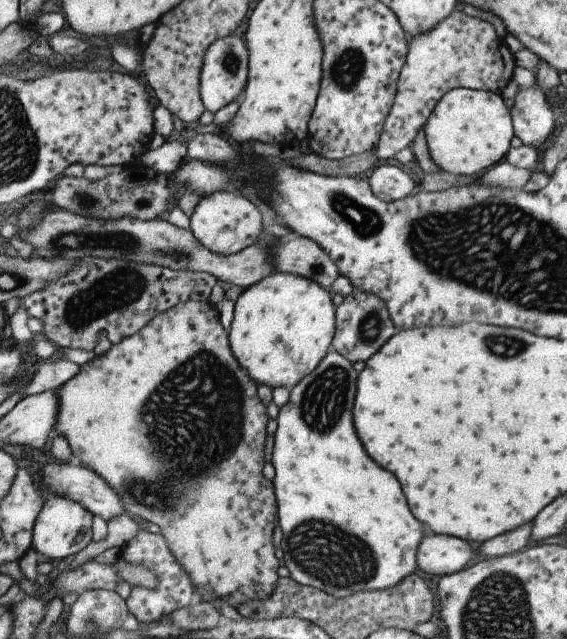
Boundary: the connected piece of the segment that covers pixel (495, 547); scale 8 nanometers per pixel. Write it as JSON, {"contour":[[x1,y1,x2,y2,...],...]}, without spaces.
{"contour":[[530,522,483,541,478,547,478,552,487,558,510,555,512,552,521,551,526,546,529,542,529,535]]}

